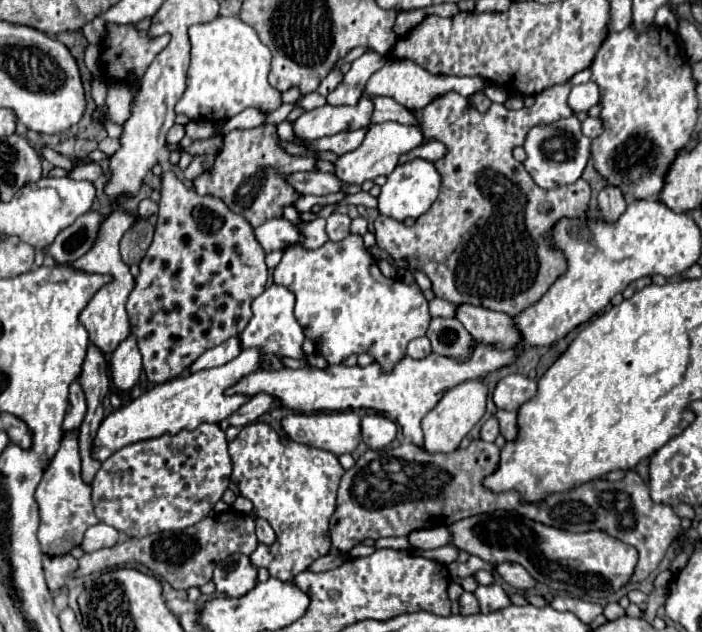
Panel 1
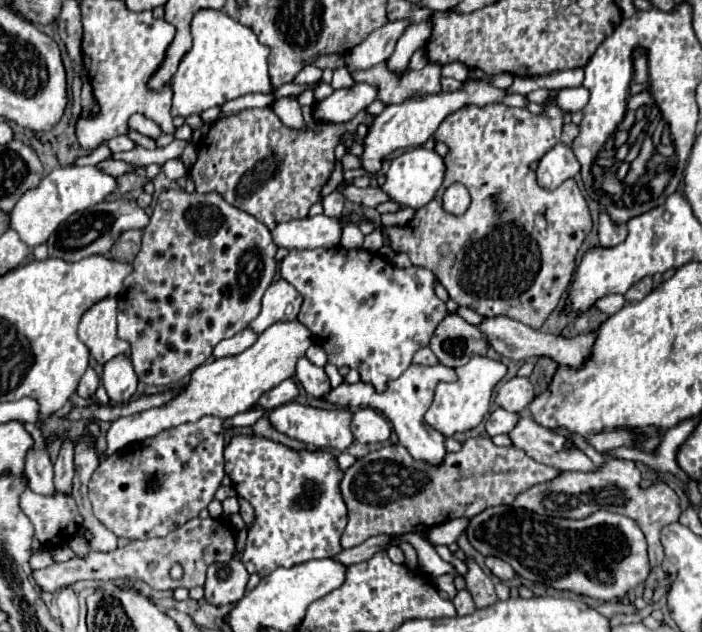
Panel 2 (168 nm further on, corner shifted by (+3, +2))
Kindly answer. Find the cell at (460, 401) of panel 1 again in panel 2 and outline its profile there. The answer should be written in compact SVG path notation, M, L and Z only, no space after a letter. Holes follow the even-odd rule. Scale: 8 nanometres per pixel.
M474 356L466 366L456 368L456 376L458 376L456 382L440 382L436 386L434 402L424 414L424 420L434 430L442 432L446 438L456 432L466 432L466 430L476 428L488 414L492 390L506 376L506 372L508 368L498 360L492 360L488 356Z

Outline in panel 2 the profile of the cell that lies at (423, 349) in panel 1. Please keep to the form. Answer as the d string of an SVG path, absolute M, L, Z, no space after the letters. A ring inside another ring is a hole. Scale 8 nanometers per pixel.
M426 346L426 348L420 348L416 354L414 354L414 364L420 364L420 366L436 366L440 364L438 358L434 356L434 352Z

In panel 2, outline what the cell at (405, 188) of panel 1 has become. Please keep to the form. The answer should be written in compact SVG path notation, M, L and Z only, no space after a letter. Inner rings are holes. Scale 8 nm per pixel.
M412 148L406 150L404 154L400 154L398 158L394 158L390 162L390 170L386 172L386 184L382 186L382 190L398 204L408 206L418 210L420 206L426 206L438 192L438 188L442 186L444 180L444 158L438 156L436 150L426 150L426 148Z

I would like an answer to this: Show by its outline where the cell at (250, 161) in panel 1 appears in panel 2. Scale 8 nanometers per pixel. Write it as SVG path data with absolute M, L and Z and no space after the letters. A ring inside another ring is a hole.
M270 106L248 108L238 114L220 116L210 124L208 134L196 144L198 160L190 168L196 192L216 192L228 204L246 210L256 220L274 230L282 222L306 218L312 204L322 202L322 188L334 172L334 150L346 132L356 132L360 124L370 126L374 116L358 112L346 124L314 120L316 128L288 128Z

